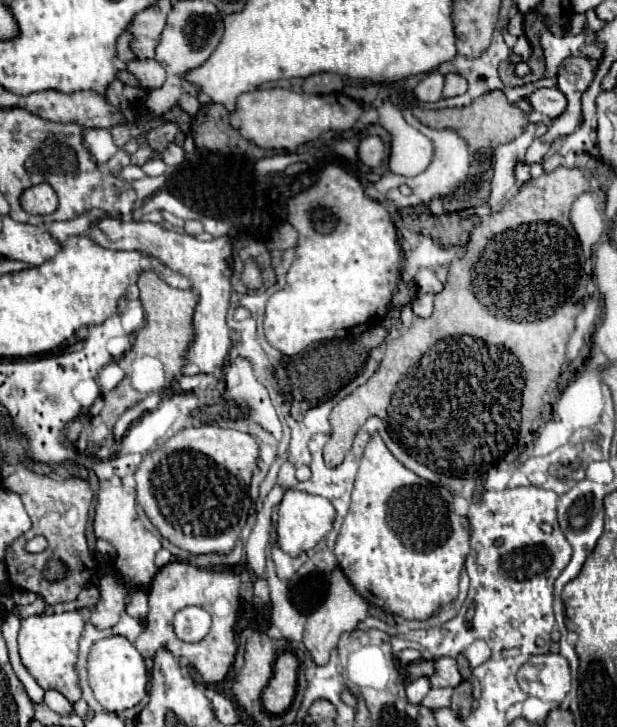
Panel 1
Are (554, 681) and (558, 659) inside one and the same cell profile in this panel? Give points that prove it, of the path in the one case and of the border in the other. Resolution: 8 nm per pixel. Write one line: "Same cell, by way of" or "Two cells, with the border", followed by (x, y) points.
Same cell, by way of (556, 669)

